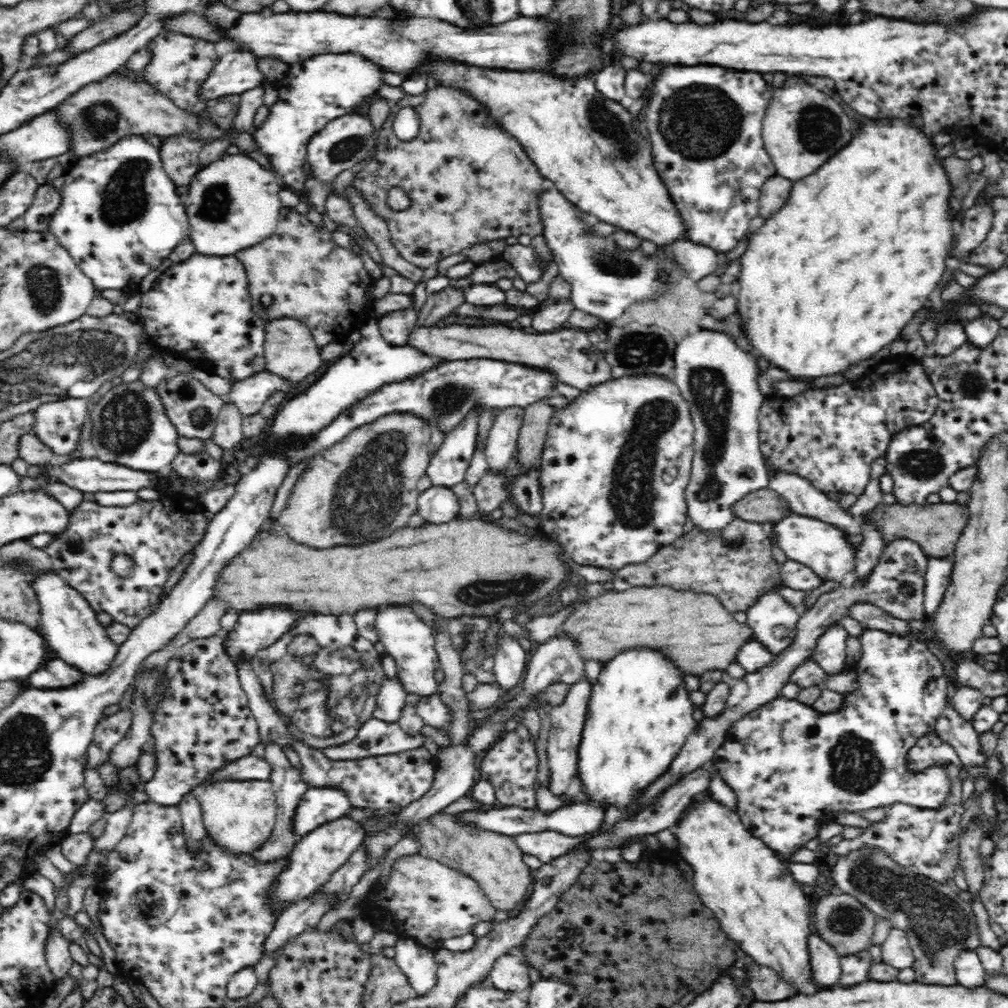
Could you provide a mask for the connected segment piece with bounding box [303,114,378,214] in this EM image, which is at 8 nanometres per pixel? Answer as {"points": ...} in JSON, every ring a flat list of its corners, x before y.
{"points":[[348,114,326,124,321,131,314,133,307,144,307,164,309,173,303,191,309,198,311,208,321,214,325,210,327,196,332,193,332,184,343,170,351,169,355,164,368,158,376,148,378,132,372,128,368,116]]}

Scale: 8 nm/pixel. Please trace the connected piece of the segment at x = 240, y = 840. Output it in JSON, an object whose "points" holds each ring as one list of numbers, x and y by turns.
{"points":[[238,780,222,781,194,788,191,792,201,806,203,825,207,836,213,840,215,846,230,854,250,854,259,849,272,836,273,828,277,823,278,803,270,780]]}

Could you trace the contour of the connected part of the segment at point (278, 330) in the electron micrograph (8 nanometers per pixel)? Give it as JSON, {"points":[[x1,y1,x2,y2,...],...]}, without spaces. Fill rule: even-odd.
{"points":[[282,318,282,320,267,321,265,324,264,356,268,372,278,375,288,383,299,383,311,374,316,375,324,363,321,359,320,348,313,339,311,330,300,320]]}

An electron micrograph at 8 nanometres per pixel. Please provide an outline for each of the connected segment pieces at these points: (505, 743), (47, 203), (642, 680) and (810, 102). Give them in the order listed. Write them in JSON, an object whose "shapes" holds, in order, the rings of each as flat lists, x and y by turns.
{"shapes":[[[520,724,504,735,494,744,480,763,481,779,487,780,495,790,497,805,518,805,526,808,536,808,536,784,538,756,535,743,528,729]],[[44,184,36,191,34,202,23,214,28,231,47,230,48,218,58,206,60,193,51,186]],[[632,648,621,652,602,668,591,685,587,717,578,745,576,772,582,792,590,800,608,806,616,805,620,809,636,802,658,778,670,770,670,764,684,746,686,737,698,726,692,715,694,703,681,679,682,672,672,662,662,660,662,656,649,648]],[[786,74,782,86,775,88,772,108,766,110,762,122,762,140,778,174,790,180,800,180,806,174,816,172,828,158,836,156,846,148,854,136,853,121,825,90,817,90,815,85,801,75]]]}

